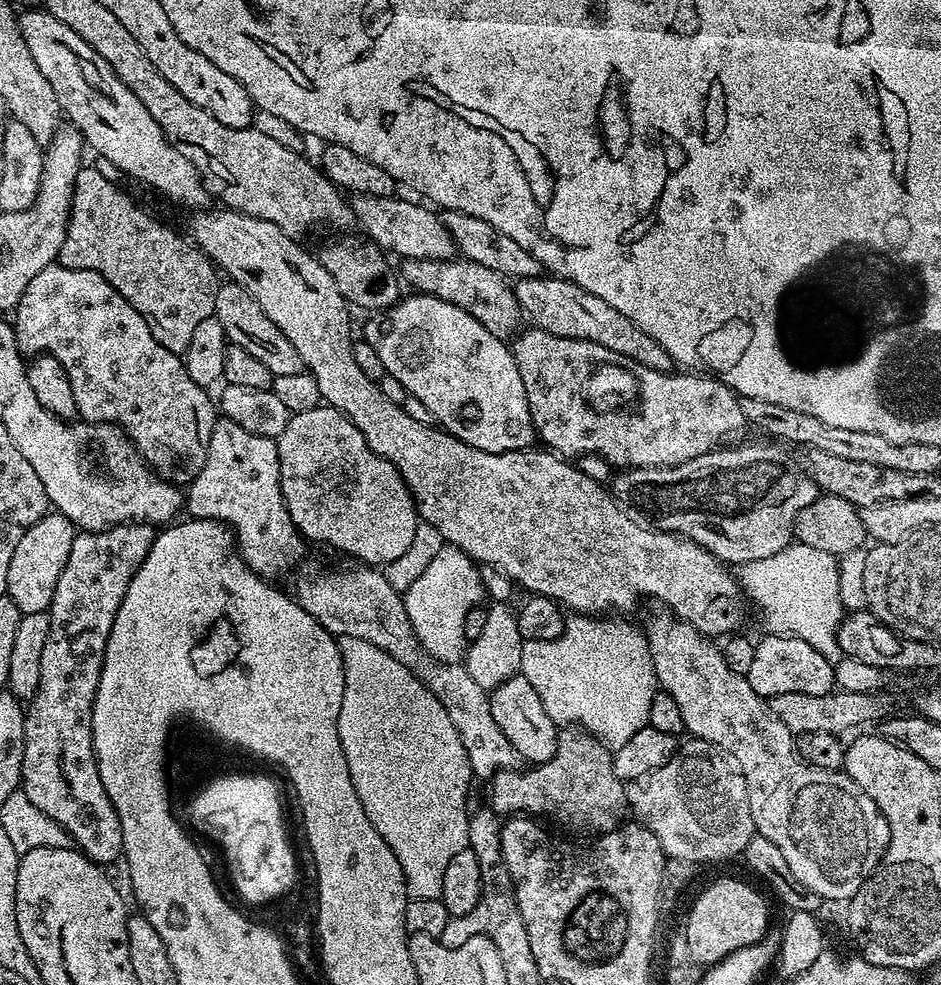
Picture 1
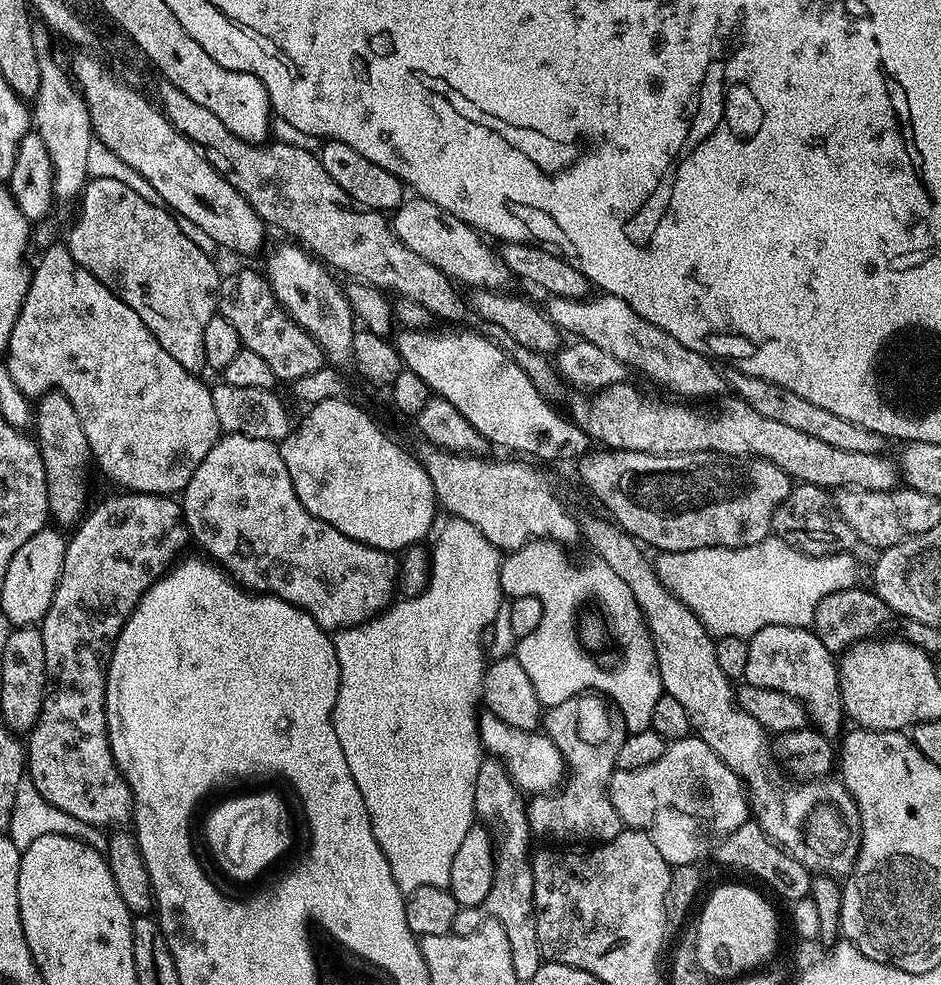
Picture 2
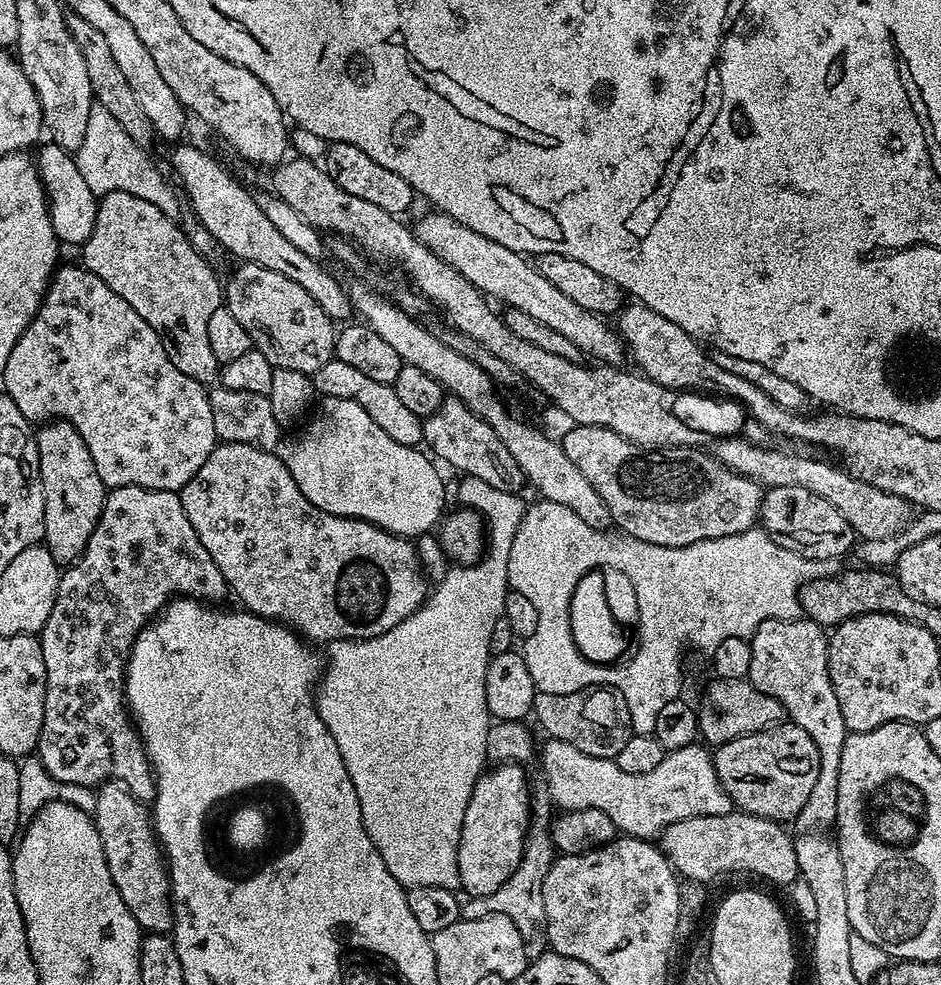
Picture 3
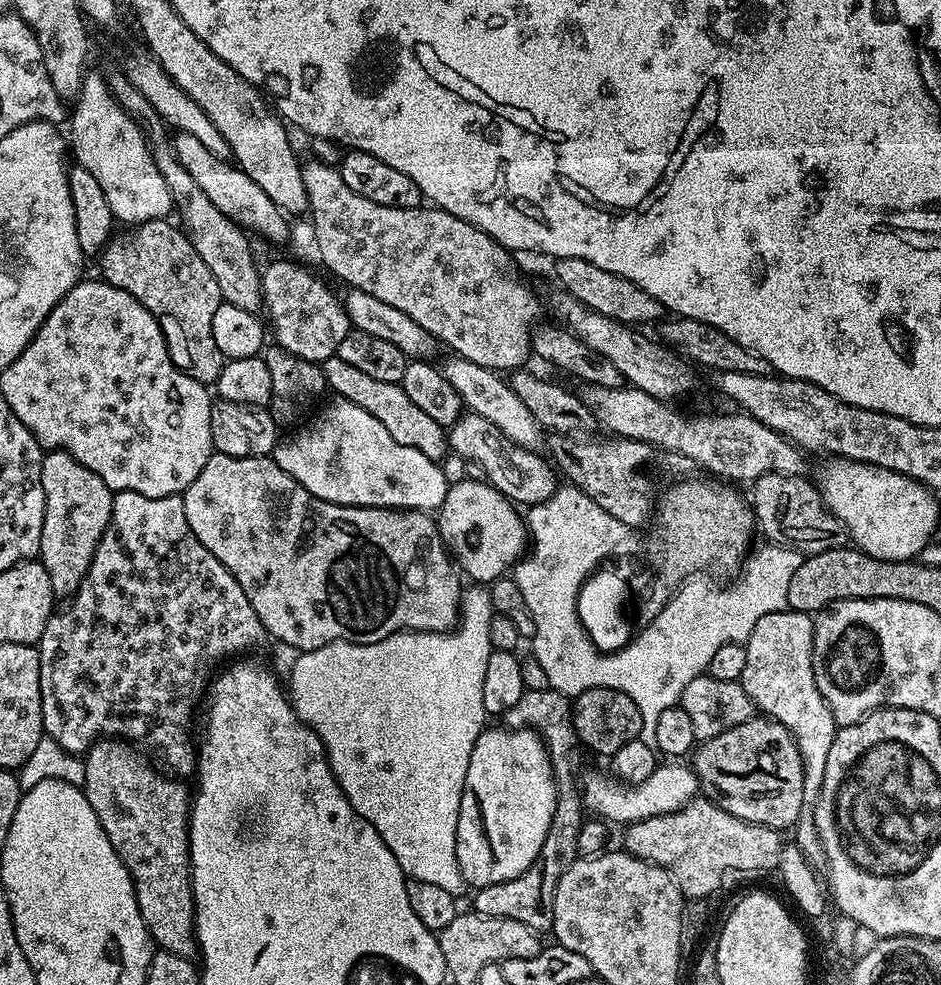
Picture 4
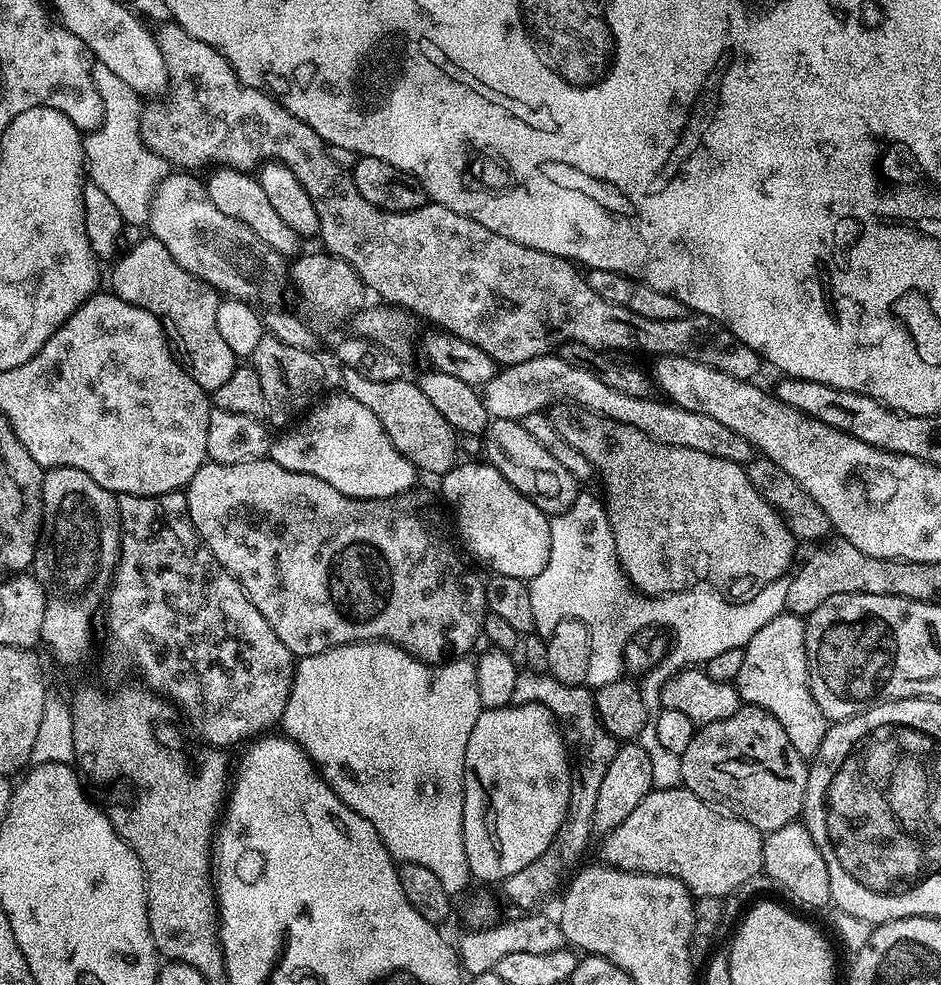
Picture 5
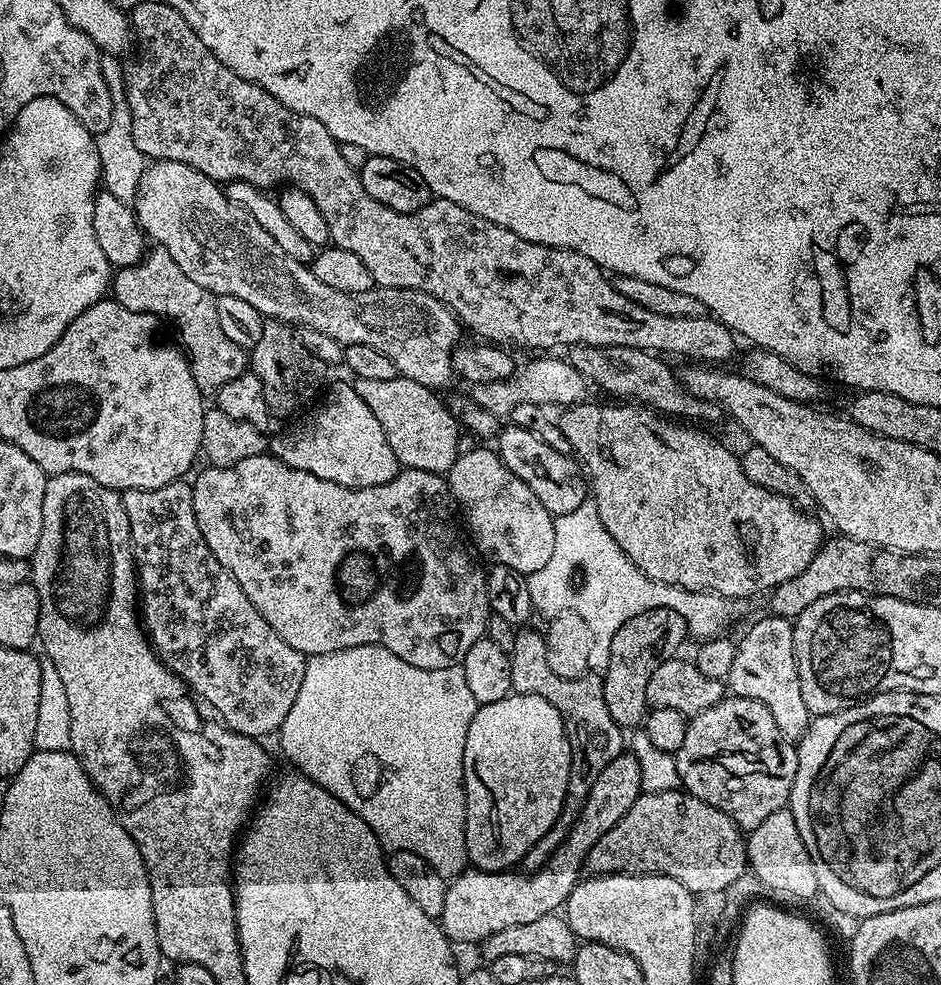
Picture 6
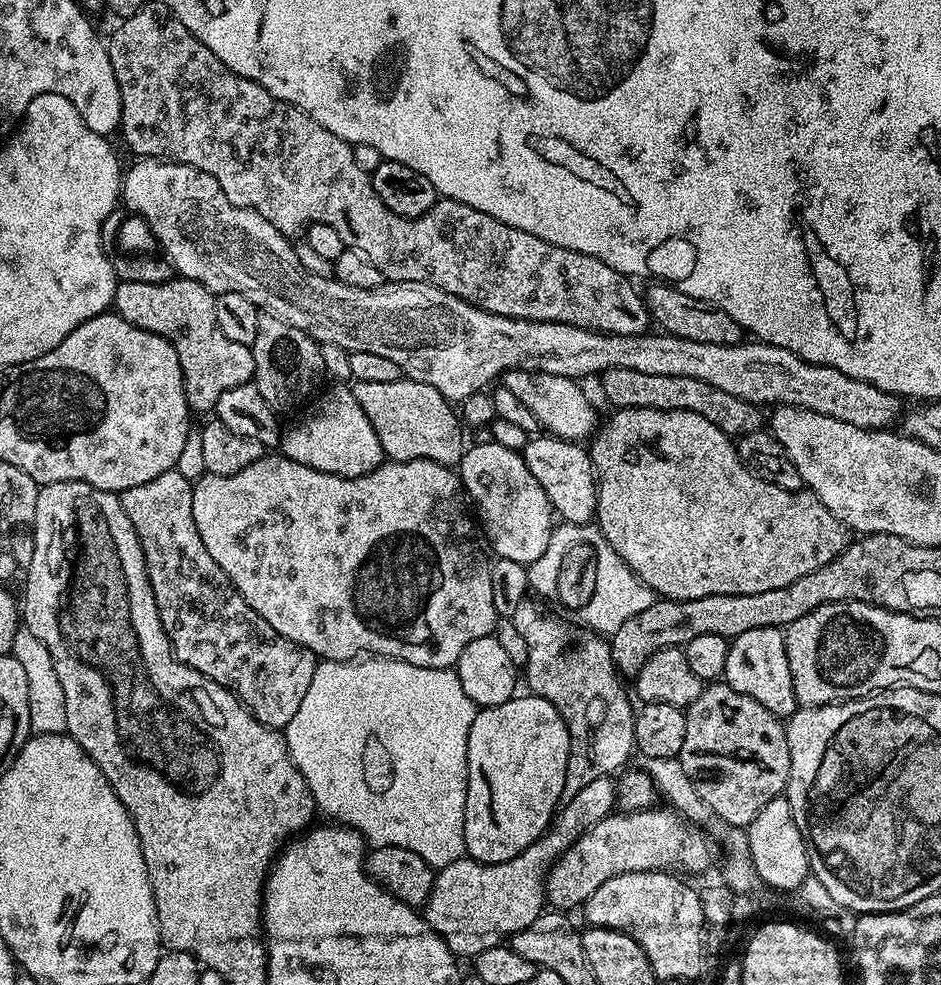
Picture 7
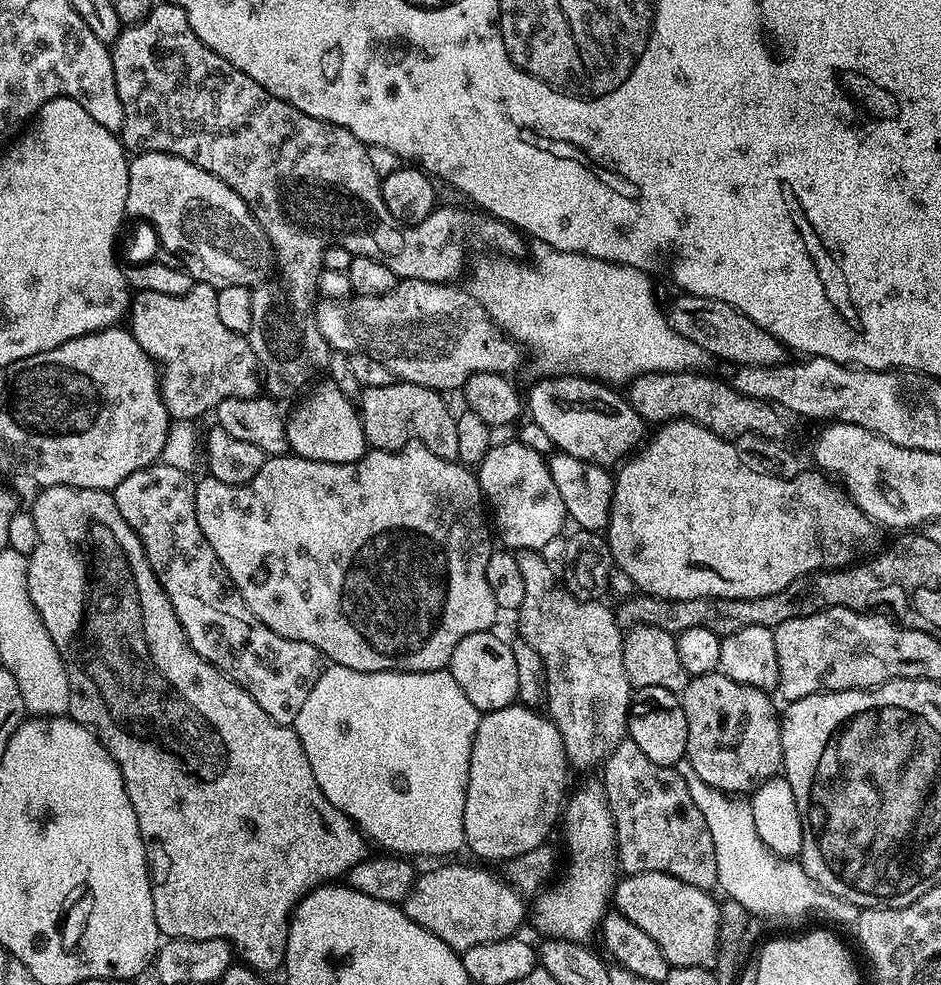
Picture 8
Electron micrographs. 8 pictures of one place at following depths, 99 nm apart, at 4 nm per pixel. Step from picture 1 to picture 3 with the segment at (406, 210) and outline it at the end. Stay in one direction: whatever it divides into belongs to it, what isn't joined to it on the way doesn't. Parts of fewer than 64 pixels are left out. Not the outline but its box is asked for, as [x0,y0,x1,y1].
[414,210,626,366]

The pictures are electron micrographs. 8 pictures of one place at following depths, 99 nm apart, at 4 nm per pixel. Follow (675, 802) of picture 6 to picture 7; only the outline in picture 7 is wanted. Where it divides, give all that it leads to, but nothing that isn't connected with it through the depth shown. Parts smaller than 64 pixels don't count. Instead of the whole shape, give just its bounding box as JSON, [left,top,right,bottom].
[544,806,712,910]

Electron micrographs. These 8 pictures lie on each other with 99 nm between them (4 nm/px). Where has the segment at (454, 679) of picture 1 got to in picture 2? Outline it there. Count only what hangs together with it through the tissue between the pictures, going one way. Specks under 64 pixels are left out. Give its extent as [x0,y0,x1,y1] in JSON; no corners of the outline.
[479,710,566,794]

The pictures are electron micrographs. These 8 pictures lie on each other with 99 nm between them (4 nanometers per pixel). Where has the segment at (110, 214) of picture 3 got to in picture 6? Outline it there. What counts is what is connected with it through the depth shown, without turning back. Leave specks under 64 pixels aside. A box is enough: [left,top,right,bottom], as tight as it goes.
[110,246,246,394]

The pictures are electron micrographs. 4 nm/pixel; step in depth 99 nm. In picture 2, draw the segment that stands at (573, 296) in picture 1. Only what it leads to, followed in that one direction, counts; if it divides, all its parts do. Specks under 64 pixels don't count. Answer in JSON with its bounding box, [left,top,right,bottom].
[546,294,726,396]

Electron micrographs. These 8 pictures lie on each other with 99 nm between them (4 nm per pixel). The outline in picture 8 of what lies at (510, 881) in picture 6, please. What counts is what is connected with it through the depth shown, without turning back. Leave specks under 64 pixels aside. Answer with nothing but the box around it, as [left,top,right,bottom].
[402,862,525,954]

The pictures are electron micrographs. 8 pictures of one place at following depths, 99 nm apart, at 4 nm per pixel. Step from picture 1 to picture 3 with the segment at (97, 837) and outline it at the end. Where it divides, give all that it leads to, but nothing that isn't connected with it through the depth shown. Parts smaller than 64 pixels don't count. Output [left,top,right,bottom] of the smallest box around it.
[38,486,229,802]

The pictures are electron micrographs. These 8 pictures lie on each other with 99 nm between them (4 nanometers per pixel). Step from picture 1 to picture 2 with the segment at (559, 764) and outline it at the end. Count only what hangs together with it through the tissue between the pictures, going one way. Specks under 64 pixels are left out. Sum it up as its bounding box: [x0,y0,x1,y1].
[527,694,630,846]

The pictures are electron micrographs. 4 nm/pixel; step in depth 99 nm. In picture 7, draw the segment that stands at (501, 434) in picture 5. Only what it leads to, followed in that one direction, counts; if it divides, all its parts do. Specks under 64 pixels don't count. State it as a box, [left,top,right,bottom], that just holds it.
[522,434,596,524]

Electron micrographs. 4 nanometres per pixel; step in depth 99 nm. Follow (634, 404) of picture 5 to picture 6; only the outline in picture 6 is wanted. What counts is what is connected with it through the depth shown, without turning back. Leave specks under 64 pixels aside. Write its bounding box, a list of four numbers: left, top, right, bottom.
[471,358,590,418]

